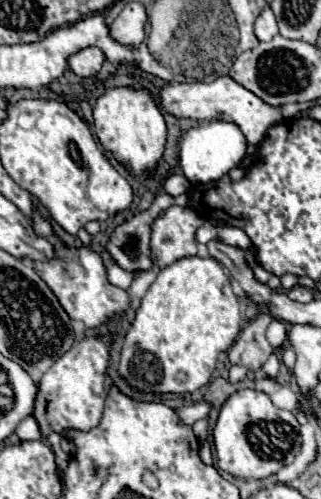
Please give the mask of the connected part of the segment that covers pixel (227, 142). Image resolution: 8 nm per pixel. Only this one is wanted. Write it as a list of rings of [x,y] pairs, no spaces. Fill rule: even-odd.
[[[210,120],[204,124],[196,124],[190,130],[186,130],[178,140],[178,160],[184,176],[190,182],[212,182],[228,174],[240,158],[246,154],[246,142],[244,134],[234,122],[226,120]]]

